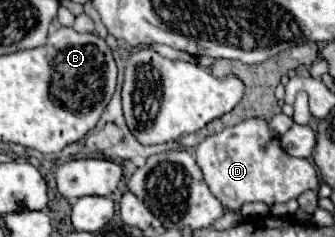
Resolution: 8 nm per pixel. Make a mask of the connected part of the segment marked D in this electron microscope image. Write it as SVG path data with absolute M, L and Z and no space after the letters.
M251 118L207 136L195 150L199 168L213 196L231 212L239 212L247 202L265 202L267 206L299 198L305 190L317 190L319 178L315 166L305 158L293 158L279 146L279 136L265 120Z

